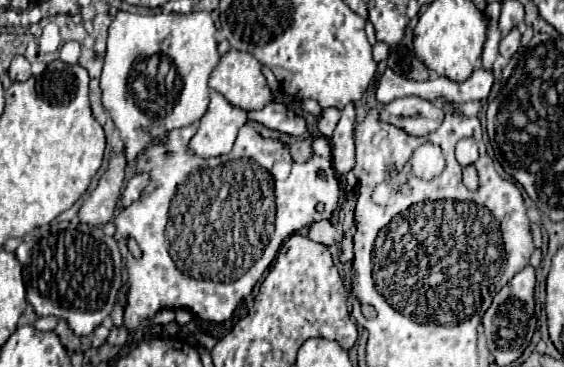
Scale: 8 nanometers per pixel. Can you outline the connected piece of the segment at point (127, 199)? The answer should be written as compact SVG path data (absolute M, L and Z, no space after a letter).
M134 175L128 183L126 183L126 189L122 193L122 207L130 207L142 193L142 189L146 187L146 175Z

